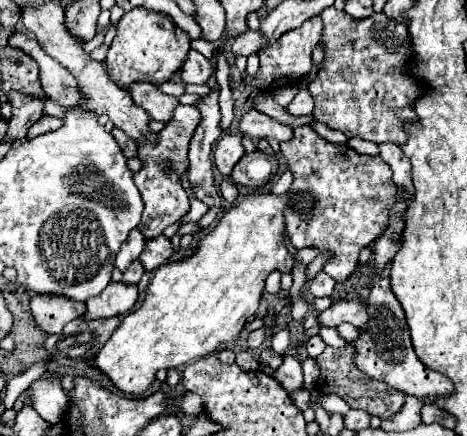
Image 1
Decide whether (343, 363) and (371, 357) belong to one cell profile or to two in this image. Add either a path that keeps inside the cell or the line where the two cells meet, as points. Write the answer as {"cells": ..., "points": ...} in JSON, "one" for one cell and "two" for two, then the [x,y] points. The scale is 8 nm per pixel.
{"cells":"two","points":[[354,345],[356,350],[354,361],[360,371],[365,372],[365,374],[368,374],[375,380],[388,384],[393,390],[406,395]]}

